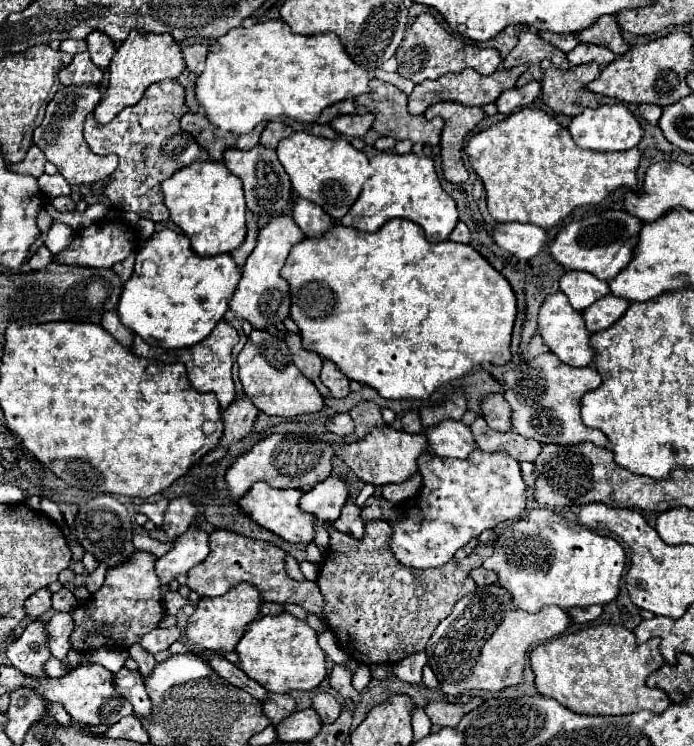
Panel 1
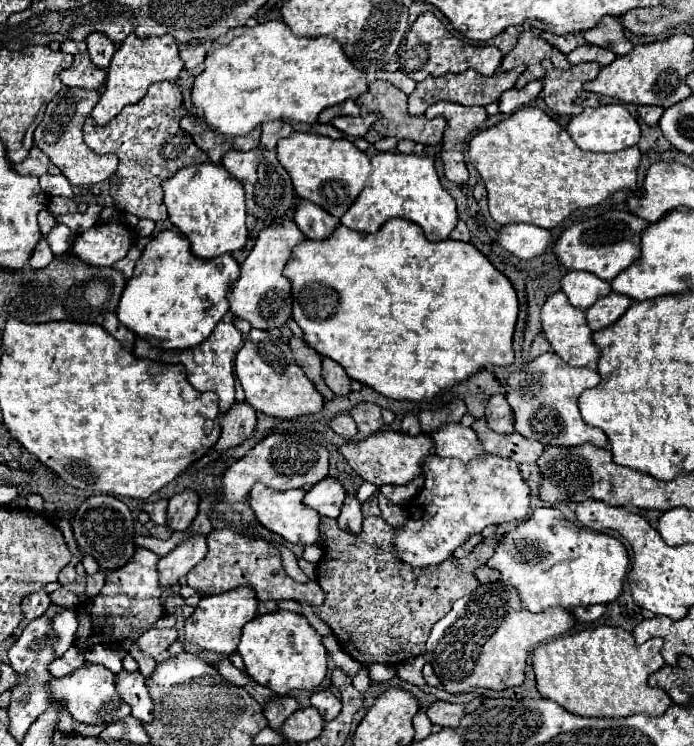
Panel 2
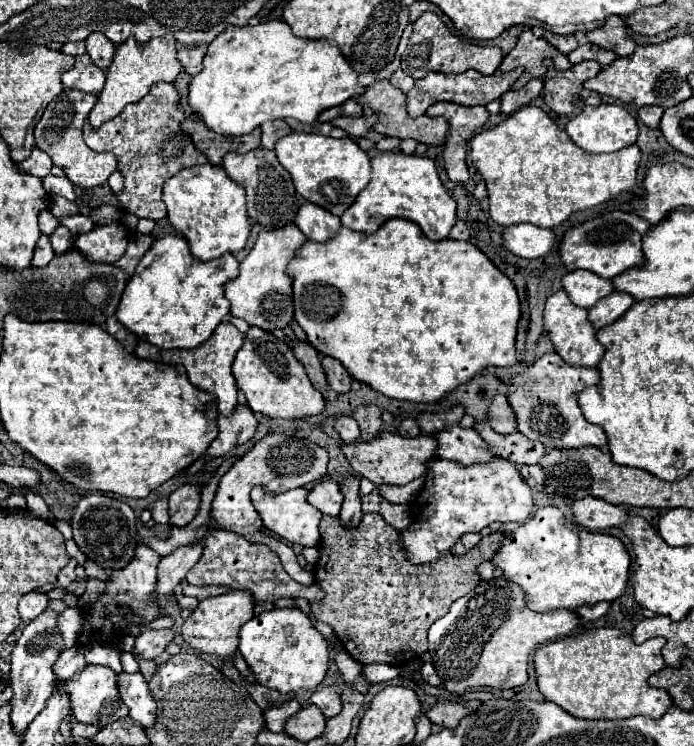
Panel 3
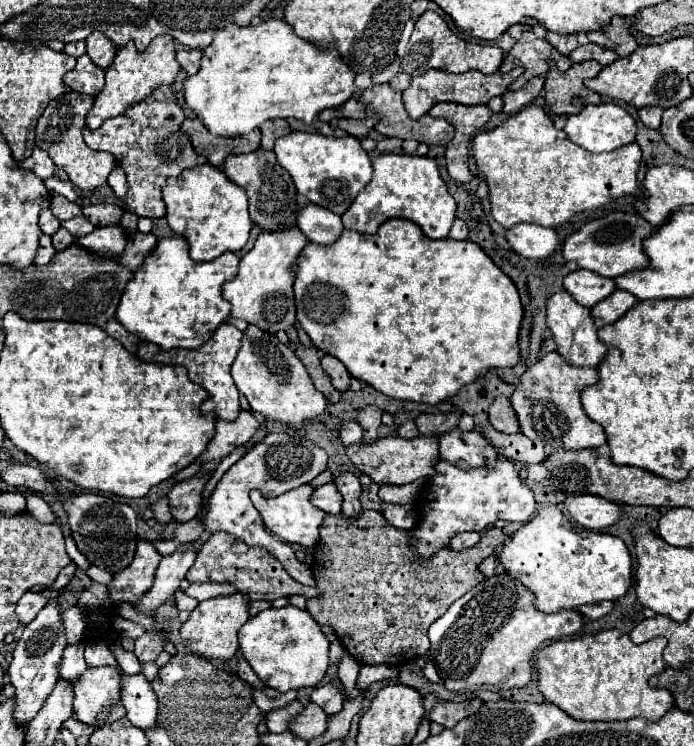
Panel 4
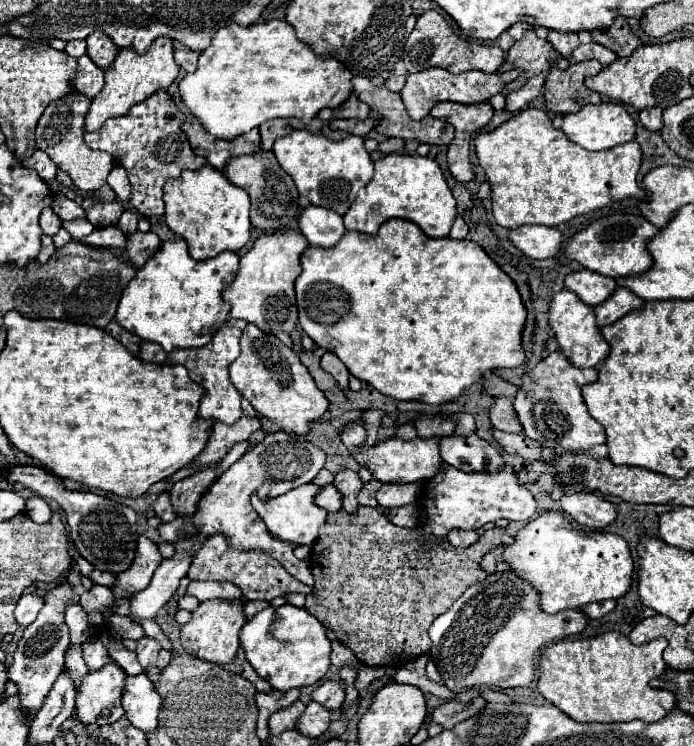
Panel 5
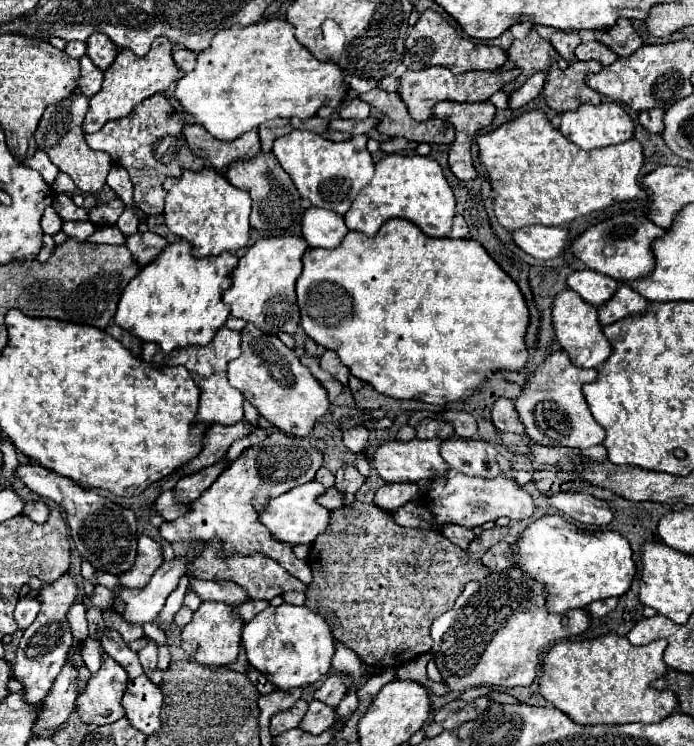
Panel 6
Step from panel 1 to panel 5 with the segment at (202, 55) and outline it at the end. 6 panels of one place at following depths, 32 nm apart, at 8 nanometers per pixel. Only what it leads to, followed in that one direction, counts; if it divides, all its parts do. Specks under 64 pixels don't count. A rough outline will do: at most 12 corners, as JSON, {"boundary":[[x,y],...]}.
{"boundary":[[178,48],[174,54],[178,66],[186,72],[198,68],[200,52]]}

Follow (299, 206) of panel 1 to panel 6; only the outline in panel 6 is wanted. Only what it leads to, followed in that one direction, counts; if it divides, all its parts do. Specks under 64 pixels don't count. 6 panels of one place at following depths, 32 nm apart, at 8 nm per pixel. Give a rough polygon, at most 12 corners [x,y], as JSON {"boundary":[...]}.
{"boundary":[[310,206],[302,236],[312,248],[336,248],[348,228],[340,214]]}

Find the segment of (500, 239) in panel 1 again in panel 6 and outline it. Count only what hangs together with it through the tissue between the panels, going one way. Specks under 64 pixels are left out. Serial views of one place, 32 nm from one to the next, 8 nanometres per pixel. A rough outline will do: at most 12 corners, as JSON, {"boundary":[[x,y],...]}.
{"boundary":[[548,226],[512,232],[514,244],[532,258],[558,258],[568,232]]}

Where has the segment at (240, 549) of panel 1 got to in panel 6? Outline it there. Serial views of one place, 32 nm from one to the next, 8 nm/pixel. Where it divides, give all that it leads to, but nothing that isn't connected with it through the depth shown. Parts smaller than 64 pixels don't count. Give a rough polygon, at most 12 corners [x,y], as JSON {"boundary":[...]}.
{"boundary":[[210,540],[190,574],[232,580],[252,600],[308,590],[276,560],[254,552],[224,556]]}

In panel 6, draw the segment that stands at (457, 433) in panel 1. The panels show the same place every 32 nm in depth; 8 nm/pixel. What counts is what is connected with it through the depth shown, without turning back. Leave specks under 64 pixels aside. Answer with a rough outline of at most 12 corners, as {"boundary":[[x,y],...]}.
{"boundary":[[452,436],[440,454],[468,476],[516,476],[484,440]]}

